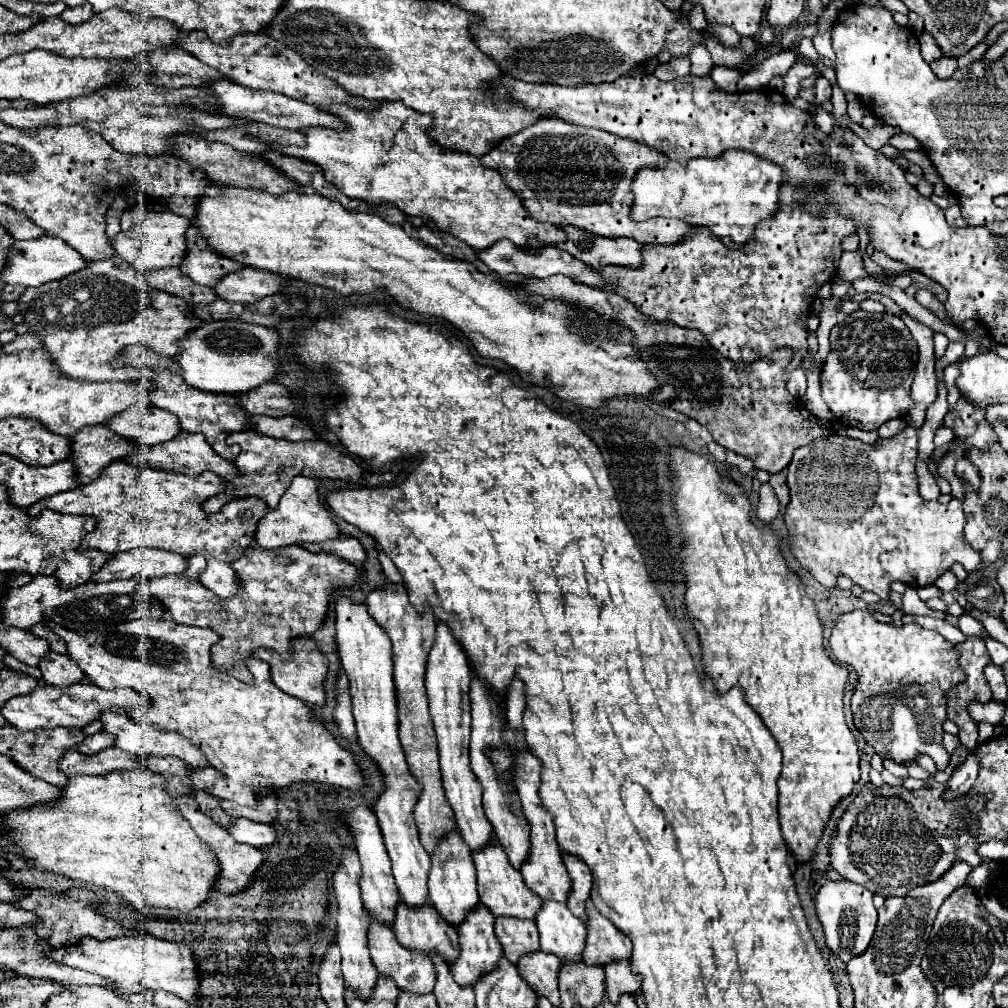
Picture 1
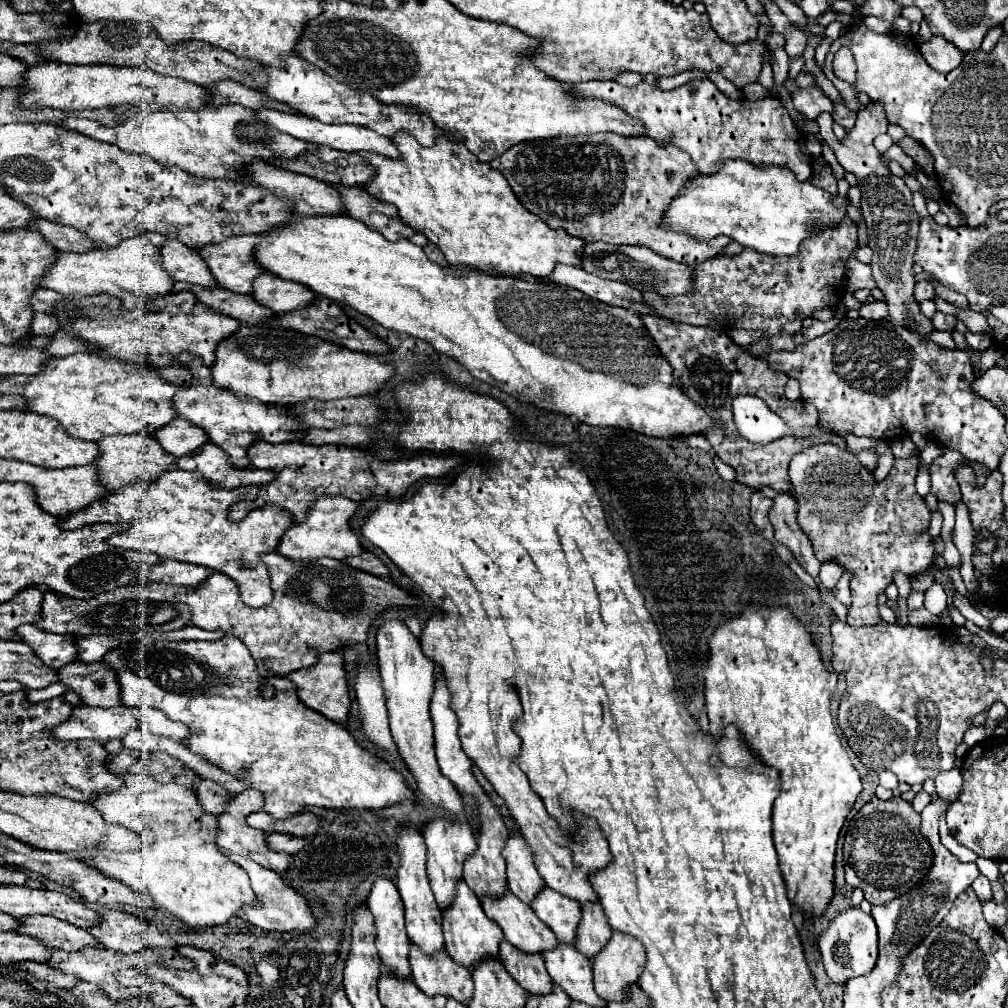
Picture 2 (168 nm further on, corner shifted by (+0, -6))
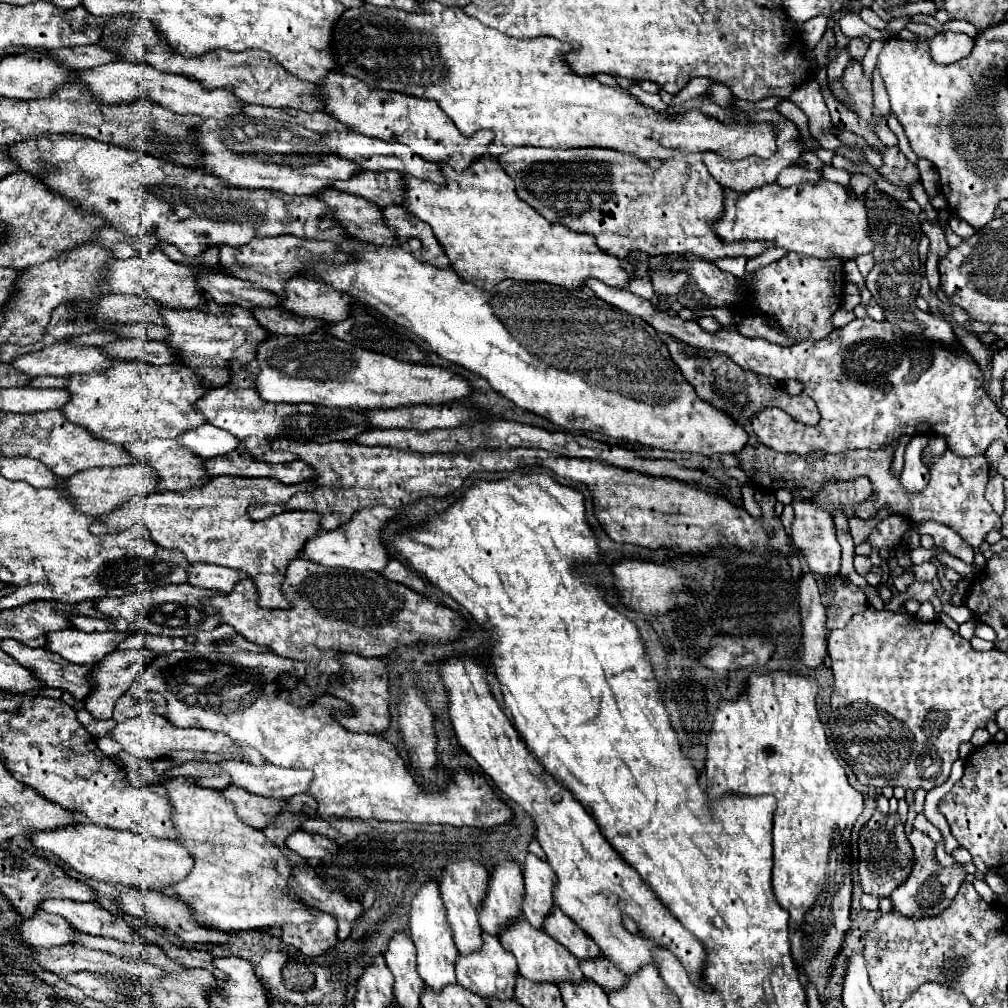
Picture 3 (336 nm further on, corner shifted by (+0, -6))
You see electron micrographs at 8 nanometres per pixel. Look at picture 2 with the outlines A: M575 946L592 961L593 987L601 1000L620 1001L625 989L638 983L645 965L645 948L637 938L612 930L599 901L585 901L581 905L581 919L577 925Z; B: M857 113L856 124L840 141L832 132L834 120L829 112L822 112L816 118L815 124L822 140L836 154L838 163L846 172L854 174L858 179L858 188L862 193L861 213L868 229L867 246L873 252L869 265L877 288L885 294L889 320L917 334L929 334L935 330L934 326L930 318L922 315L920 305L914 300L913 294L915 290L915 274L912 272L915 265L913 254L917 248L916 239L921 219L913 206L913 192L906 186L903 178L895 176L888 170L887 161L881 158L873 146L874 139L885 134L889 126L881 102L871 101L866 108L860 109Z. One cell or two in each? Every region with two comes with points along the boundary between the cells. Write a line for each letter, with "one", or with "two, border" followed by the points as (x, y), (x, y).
A: two, border (612, 930), (608, 935), (607, 941), (592, 959)
B: one

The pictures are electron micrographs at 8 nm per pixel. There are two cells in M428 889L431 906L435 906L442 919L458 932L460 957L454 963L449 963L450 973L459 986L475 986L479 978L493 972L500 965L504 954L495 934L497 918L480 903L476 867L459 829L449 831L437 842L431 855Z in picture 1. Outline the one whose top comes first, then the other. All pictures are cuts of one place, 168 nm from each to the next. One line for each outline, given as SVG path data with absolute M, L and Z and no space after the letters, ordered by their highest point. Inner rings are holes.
M459 829L449 831L437 842L431 855L431 867L428 877L429 903L435 906L442 919L454 929L465 922L470 912L480 903L477 890L477 873L469 846L466 846Z
M479 903L478 908L470 912L465 918L465 922L461 923L461 926L457 928L460 957L454 963L449 963L449 970L459 986L475 986L479 978L482 978L484 974L493 972L500 965L504 954L502 945L495 934L494 925L496 920L497 918L493 917L493 914L485 909L482 903Z

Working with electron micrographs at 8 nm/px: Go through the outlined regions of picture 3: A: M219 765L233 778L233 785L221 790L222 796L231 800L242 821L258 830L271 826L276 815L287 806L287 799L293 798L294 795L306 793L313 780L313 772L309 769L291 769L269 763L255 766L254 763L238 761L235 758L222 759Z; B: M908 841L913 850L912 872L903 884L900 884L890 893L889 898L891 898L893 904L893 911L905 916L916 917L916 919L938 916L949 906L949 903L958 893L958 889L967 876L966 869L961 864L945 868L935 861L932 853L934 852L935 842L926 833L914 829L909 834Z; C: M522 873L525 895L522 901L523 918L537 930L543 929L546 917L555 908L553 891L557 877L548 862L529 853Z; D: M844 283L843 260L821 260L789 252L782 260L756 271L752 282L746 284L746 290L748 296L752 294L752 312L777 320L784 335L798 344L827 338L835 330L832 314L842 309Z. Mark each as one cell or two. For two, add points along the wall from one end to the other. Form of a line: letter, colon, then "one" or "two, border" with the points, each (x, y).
A: two, border (233, 785), (240, 785), (259, 795), (286, 799)
B: one
C: one
D: one

